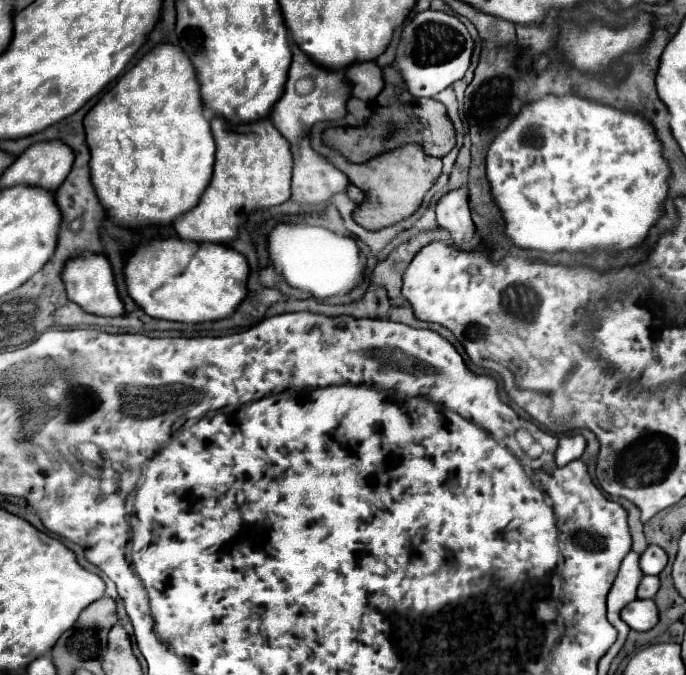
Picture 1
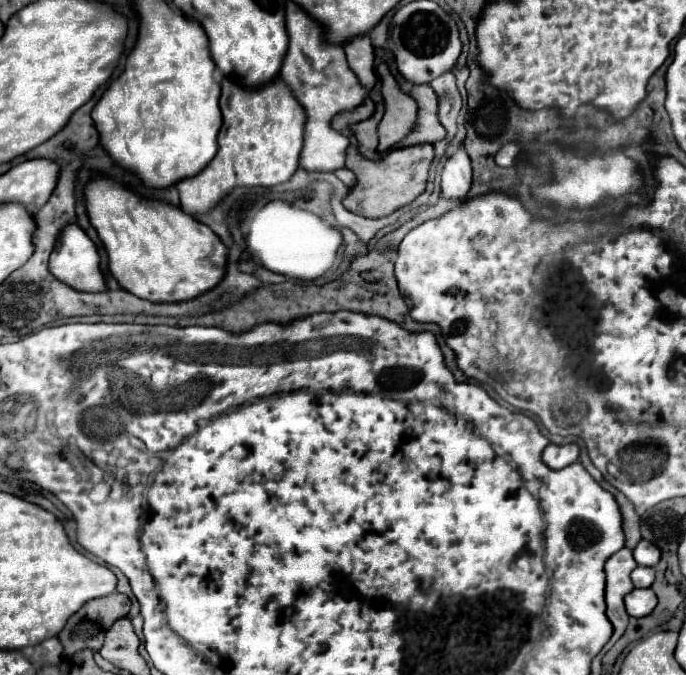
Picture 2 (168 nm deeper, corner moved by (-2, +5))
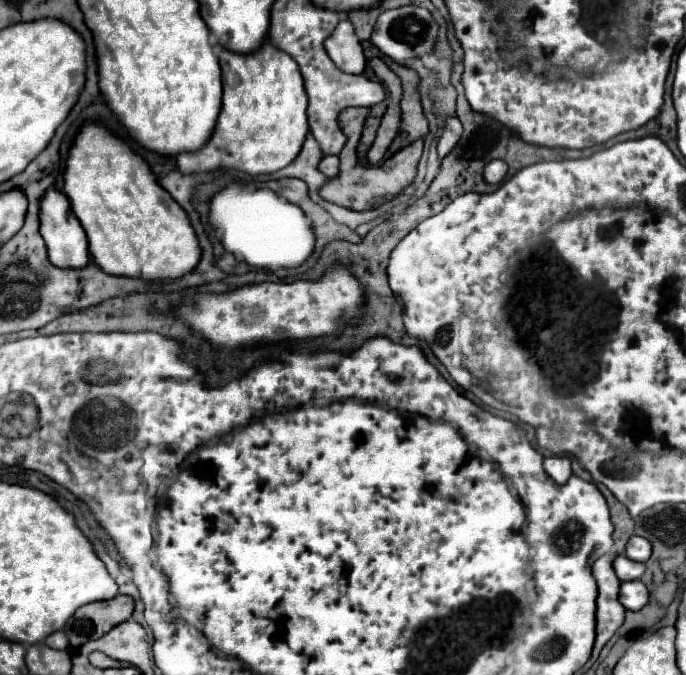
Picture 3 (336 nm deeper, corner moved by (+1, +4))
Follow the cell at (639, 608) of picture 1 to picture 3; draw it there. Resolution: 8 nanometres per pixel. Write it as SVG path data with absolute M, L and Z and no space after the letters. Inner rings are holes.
M635 579L635 581L623 581L621 589L619 589L619 601L627 611L639 611L647 605L649 599L649 591L647 587Z

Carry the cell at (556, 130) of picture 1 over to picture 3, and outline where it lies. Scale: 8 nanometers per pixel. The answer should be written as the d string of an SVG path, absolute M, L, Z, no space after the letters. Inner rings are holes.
M501 159L489 161L487 167L483 169L483 179L489 185L499 185L499 181L503 181L505 175L507 175L507 163L503 163Z

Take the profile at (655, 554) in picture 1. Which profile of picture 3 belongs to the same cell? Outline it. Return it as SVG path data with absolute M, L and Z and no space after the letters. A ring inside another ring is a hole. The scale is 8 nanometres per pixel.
M633 535L625 545L625 555L629 559L633 559L633 561L645 563L649 559L649 555L651 555L651 543L647 543L647 539L643 539L643 537Z

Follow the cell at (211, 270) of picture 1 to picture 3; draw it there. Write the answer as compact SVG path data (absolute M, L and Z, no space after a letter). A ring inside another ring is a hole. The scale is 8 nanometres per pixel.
M89 119L79 127L67 153L63 191L87 233L89 253L103 271L175 279L199 263L201 249L185 211L157 183L147 161L107 125Z

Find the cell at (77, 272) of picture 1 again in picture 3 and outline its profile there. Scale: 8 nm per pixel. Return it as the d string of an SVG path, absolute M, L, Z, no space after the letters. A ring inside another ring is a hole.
M53 185L45 191L45 195L39 201L39 231L45 239L47 255L51 263L55 263L57 267L83 267L83 263L89 263L85 231L75 213L71 211L67 195L57 191Z

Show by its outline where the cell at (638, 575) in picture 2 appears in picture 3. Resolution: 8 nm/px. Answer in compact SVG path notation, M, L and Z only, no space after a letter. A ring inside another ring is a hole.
M617 555L613 559L613 569L615 569L615 575L619 577L619 581L631 581L631 579L641 579L643 575L643 563L637 563L637 561L631 561L627 559L625 555Z

